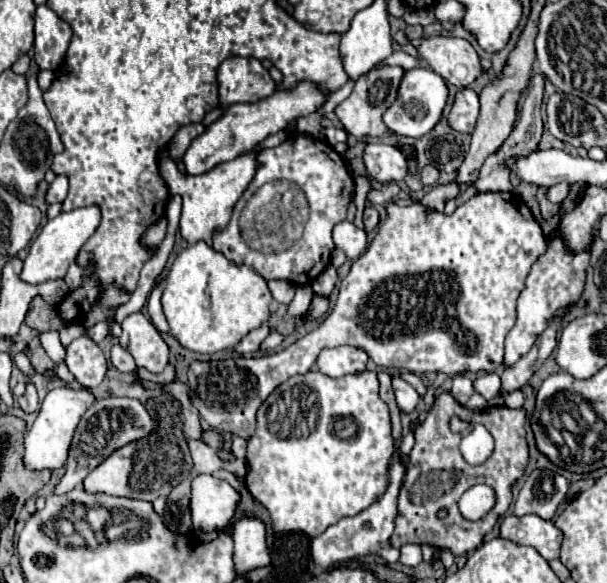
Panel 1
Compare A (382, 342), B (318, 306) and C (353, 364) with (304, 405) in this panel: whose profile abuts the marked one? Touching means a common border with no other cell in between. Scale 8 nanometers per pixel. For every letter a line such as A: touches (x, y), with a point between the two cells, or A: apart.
A: touches (270, 394)
B: apart
C: touches (340, 376)

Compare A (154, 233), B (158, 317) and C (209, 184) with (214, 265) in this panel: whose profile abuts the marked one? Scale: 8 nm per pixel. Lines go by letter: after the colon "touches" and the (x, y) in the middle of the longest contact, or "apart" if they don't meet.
A: apart
B: touches (162, 307)
C: touches (202, 241)

